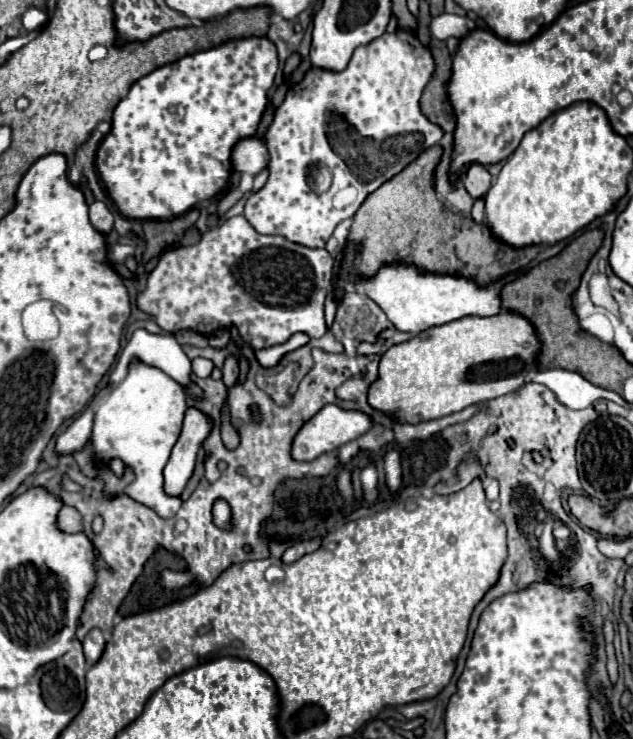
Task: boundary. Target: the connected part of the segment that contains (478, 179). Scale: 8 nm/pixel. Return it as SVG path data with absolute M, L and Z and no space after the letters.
M469 164L469 168L463 174L463 184L473 198L479 198L487 194L491 186L491 176L483 164Z

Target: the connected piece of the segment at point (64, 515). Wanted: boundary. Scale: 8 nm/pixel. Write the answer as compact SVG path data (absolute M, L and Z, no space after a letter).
M63 506L57 514L57 528L67 534L81 532L81 514L71 506Z

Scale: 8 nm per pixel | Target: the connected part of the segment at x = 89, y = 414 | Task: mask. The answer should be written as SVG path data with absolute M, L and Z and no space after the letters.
M87 406L85 412L81 412L63 434L59 434L55 444L57 454L73 456L75 452L81 452L85 444L91 440L91 426L93 426L93 408Z

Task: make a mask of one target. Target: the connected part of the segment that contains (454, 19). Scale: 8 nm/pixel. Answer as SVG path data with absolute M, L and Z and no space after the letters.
M441 14L431 19L429 24L430 35L433 39L440 41L447 40L451 36L463 38L471 30L475 30L475 22L463 16L453 16L453 14Z

